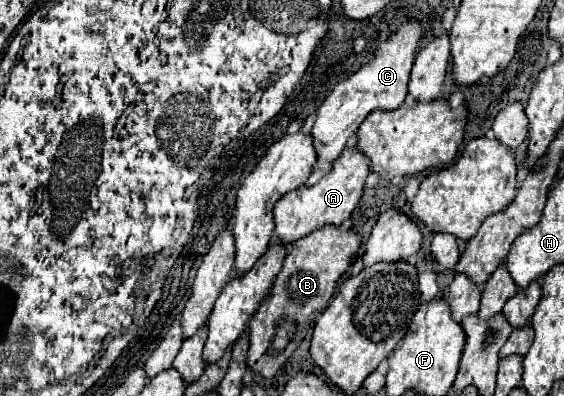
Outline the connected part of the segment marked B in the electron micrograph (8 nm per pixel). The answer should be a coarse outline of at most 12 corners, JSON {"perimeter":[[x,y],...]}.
{"perimeter":[[326,225],[288,249],[250,321],[246,365],[272,379],[358,247]]}

